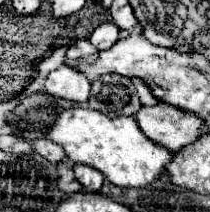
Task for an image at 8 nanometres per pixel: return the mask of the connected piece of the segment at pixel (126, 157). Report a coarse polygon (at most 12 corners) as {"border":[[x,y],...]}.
{"border":[[65,109],[47,131],[73,163],[145,187],[173,153],[133,117]]}

